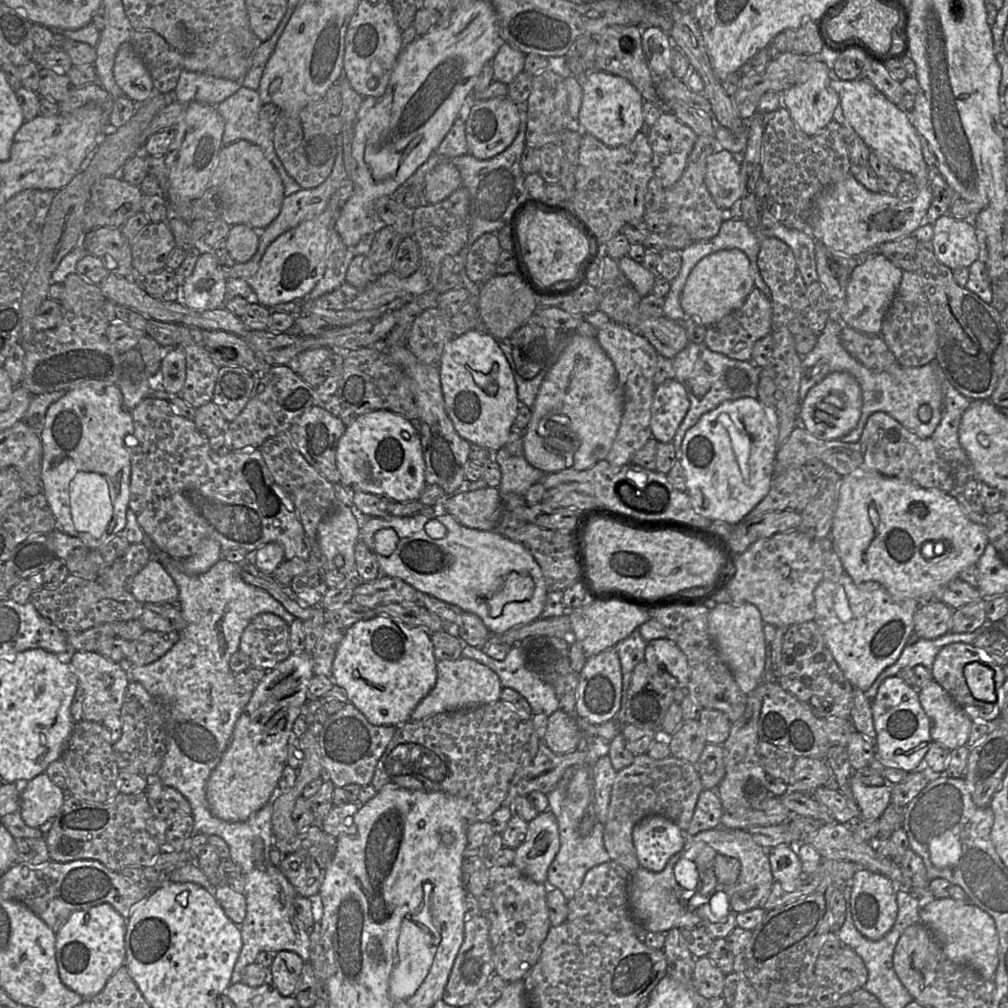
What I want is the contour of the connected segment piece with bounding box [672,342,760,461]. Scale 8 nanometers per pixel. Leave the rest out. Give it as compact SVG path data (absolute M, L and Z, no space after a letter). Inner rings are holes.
M689 342L688 345L673 358L675 379L683 385L690 401L690 406L680 424L674 438L673 445L676 459L681 461L681 444L686 432L694 426L700 417L715 409L725 400L742 397L758 398L758 384L760 381L760 368L752 361L739 361L711 351L703 343Z

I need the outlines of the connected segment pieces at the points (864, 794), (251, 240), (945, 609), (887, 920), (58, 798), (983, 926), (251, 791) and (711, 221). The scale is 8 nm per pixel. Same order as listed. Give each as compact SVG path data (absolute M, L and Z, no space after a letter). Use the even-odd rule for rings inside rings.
M852 775L850 787L860 808L862 820L874 821L879 819L891 803L892 786L890 784L867 786Z
M244 224L230 227L227 241L227 252L236 263L249 261L256 253L259 244L259 233Z
M930 600L919 603L913 621L914 633L919 638L935 639L949 632L949 621L953 610L950 606L939 600Z
M858 869L851 880L851 911L853 922L866 938L877 941L893 927L898 913L896 894L890 879L866 869Z
M44 772L23 784L20 813L27 826L37 828L54 819L64 802L63 790Z
M948 897L922 903L919 918L951 961L972 967L986 980L994 978L998 966L999 938L995 922L988 913L969 901Z
M303 651L291 653L256 684L250 701L235 723L227 749L207 781L206 798L215 817L227 822L244 822L268 802L287 765L288 741L292 727L307 702L307 691L313 676L312 653Z
M714 136L697 137L683 174L671 187L665 189L663 208L660 210L667 213L670 225L684 227L693 241L713 238L718 234L723 222L723 210L715 204L705 184L707 159L715 153L715 147Z

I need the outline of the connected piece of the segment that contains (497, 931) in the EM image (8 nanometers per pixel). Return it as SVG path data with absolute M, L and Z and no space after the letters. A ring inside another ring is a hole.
M515 865L489 866L489 888L493 893L493 906L484 912L490 924L490 941L493 950L495 974L507 983L524 980L537 963L541 946L551 928L547 908L547 893L549 886L537 883L523 874Z

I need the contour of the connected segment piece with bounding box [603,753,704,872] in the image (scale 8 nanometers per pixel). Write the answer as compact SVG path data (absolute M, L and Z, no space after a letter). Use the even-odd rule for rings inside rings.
M647 753L635 755L633 762L617 772L611 790L607 820L603 824L603 843L610 859L633 872L640 867L633 843L634 826L644 818L662 815L686 832L704 788L696 766L672 755L653 759Z

